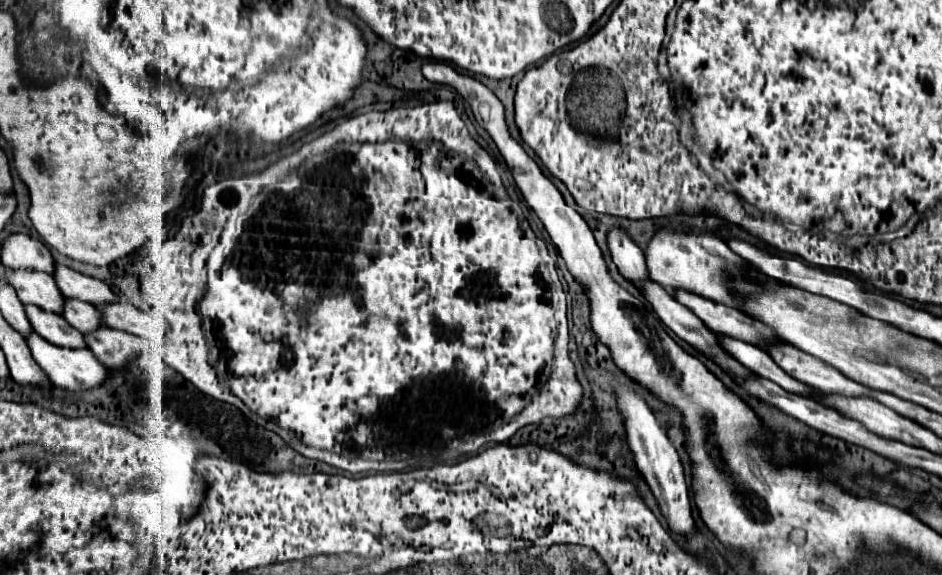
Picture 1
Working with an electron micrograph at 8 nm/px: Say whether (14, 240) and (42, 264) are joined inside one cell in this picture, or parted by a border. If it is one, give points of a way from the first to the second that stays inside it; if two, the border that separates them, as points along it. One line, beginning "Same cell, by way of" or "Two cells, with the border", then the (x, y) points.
Same cell, by way of (23, 259)

